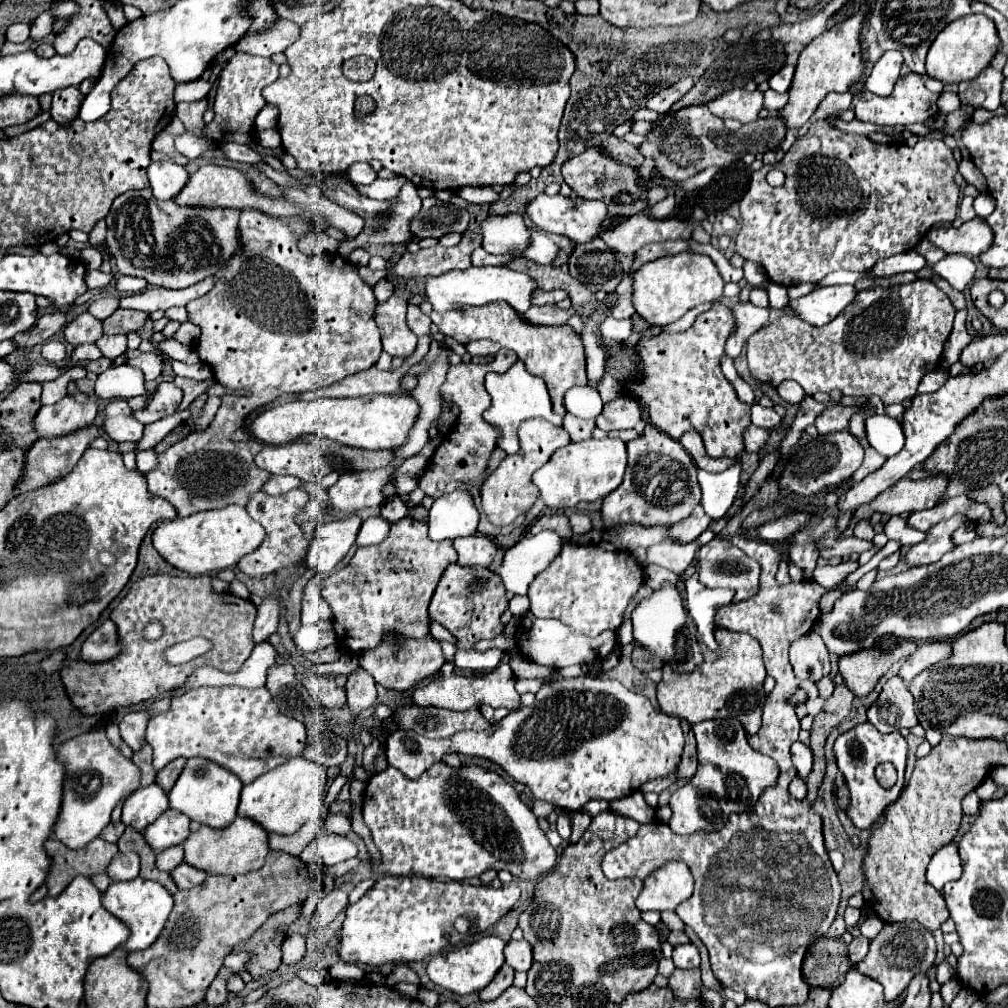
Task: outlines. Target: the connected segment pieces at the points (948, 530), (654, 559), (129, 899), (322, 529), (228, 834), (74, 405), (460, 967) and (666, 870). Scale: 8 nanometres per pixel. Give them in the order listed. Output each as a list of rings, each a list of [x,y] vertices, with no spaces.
[[[953,517],[949,521],[941,521],[937,523],[931,531],[927,531],[927,539],[923,543],[917,543],[913,545],[907,553],[905,553],[905,559],[909,565],[917,567],[917,565],[923,565],[923,563],[935,563],[941,559],[943,553],[951,551],[955,545],[951,543],[951,533],[963,525],[963,517]]]
[[[707,529],[705,533],[702,533],[695,541],[691,541],[687,545],[677,545],[677,543],[671,543],[671,541],[651,545],[647,549],[647,563],[655,563],[655,565],[661,565],[669,571],[681,573],[693,563],[699,547],[706,545],[715,536],[714,532]]]
[[[137,877],[133,881],[125,881],[125,883],[111,883],[109,889],[103,893],[103,905],[111,915],[121,919],[129,927],[131,935],[125,941],[125,949],[127,949],[127,953],[133,953],[133,951],[143,951],[143,949],[151,947],[159,939],[159,935],[173,911],[173,897],[157,881],[145,881],[145,879]]]
[[[357,515],[339,521],[329,521],[327,525],[319,525],[313,533],[313,541],[307,553],[307,561],[305,561],[307,567],[319,575],[331,573],[335,565],[353,547],[359,527],[361,527],[361,519]]]
[[[237,817],[225,829],[211,829],[207,825],[201,825],[199,831],[191,833],[185,839],[183,847],[185,847],[185,861],[211,875],[239,875],[257,871],[263,867],[265,855],[269,853],[267,831],[247,817]]]
[[[67,393],[55,405],[43,405],[35,417],[35,425],[39,429],[39,437],[51,439],[61,437],[63,433],[71,433],[83,425],[89,425],[97,415],[97,397],[83,395],[85,399],[79,401],[77,395]]]
[[[487,935],[471,945],[461,945],[461,947],[449,949],[445,953],[439,953],[427,965],[429,979],[435,985],[439,985],[447,991],[453,991],[457,995],[469,995],[473,991],[481,991],[483,987],[487,987],[491,983],[491,979],[503,965],[503,947],[505,947],[505,943],[499,937]]]
[[[667,861],[651,871],[645,879],[643,891],[637,897],[641,911],[675,909],[693,893],[693,875],[683,861]]]

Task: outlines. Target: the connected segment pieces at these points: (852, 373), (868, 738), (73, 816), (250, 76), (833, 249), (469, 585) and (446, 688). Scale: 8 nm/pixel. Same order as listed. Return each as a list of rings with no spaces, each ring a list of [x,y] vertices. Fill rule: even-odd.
[[[915,279],[895,287],[871,287],[855,295],[855,299],[827,325],[811,327],[795,315],[783,315],[777,321],[761,327],[749,337],[749,369],[763,383],[777,387],[785,379],[797,381],[807,395],[817,391],[841,391],[849,397],[877,395],[885,405],[905,403],[917,393],[917,385],[925,373],[939,367],[945,343],[953,329],[955,307],[951,299],[929,279]]]
[[[861,723],[843,735],[837,737],[835,741],[835,757],[839,771],[845,775],[849,793],[851,793],[851,803],[847,805],[845,813],[847,817],[855,823],[857,829],[871,829],[871,825],[877,823],[877,819],[883,813],[883,807],[887,807],[903,789],[905,785],[905,765],[907,765],[907,741],[901,733],[879,733],[871,723]],[[881,761],[889,761],[897,767],[899,779],[891,789],[883,789],[875,777],[875,769]]]
[[[101,727],[65,741],[57,749],[57,755],[67,765],[67,771],[63,805],[53,837],[63,841],[69,849],[83,849],[111,823],[111,811],[115,805],[141,787],[141,771],[107,739]]]
[[[237,51],[229,63],[223,67],[217,83],[217,93],[215,93],[215,119],[205,125],[205,135],[215,139],[217,143],[249,143],[255,139],[255,127],[253,121],[257,113],[265,107],[261,89],[269,83],[273,83],[279,77],[279,65],[273,63],[271,59],[263,59],[259,55],[249,55],[243,51]]]
[[[813,121],[811,127],[807,129],[807,133],[793,143],[793,147],[783,155],[781,161],[773,163],[771,167],[763,165],[759,171],[753,173],[751,187],[739,203],[743,223],[741,223],[737,241],[735,241],[737,243],[735,251],[747,261],[759,261],[765,267],[769,279],[779,283],[779,285],[785,285],[785,287],[793,287],[793,285],[799,285],[799,283],[819,283],[827,273],[839,271],[839,269],[869,273],[879,259],[887,259],[887,257],[893,257],[893,255],[907,253],[907,251],[915,249],[915,245],[923,239],[923,235],[935,223],[951,223],[955,219],[957,201],[959,201],[959,187],[953,183],[955,173],[957,173],[957,163],[953,159],[953,151],[941,139],[933,139],[933,141],[931,139],[921,139],[915,147],[907,147],[905,143],[873,143],[865,135],[839,131],[839,129],[831,127],[827,121]],[[771,169],[779,169],[779,171],[785,173],[785,183],[781,187],[771,187],[767,183],[765,177]]]
[[[451,563],[433,593],[429,617],[457,639],[457,649],[471,651],[481,639],[495,639],[503,633],[501,615],[507,611],[507,607],[507,591],[503,589],[503,581],[495,571],[487,567],[463,567]]]
[[[444,663],[437,679],[411,691],[411,701],[419,707],[431,705],[431,707],[441,707],[441,709],[451,709],[451,711],[465,711],[477,705],[491,705],[493,709],[505,707],[513,711],[521,703],[519,693],[515,691],[515,675],[507,663],[501,663],[495,671],[485,673],[485,675],[457,675],[454,665]]]

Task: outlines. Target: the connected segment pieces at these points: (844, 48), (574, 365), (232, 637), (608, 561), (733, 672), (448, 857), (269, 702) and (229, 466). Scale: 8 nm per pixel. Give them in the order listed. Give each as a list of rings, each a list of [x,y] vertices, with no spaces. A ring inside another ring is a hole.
[[[865,7],[853,19],[843,21],[835,29],[825,31],[803,49],[789,89],[789,101],[783,109],[779,109],[779,117],[785,121],[787,129],[801,129],[811,119],[817,105],[823,101],[823,97],[829,91],[839,91],[839,93],[849,91],[849,85],[863,73],[865,65],[861,59],[861,45],[859,45],[859,31],[863,17],[865,17]]]
[[[503,301],[487,303],[483,307],[465,307],[465,311],[455,309],[445,315],[433,311],[431,319],[443,335],[455,339],[457,343],[467,345],[469,341],[475,339],[491,339],[501,347],[515,351],[523,359],[527,371],[545,381],[553,401],[553,411],[559,415],[565,415],[565,407],[563,407],[565,391],[575,385],[587,385],[583,343],[581,337],[575,335],[575,331],[569,325],[551,325],[551,327],[529,325],[521,319],[521,315],[511,305]]]
[[[149,575],[133,583],[129,593],[111,611],[111,621],[117,625],[119,635],[119,655],[103,663],[89,663],[83,659],[69,661],[61,669],[61,679],[73,705],[87,715],[107,713],[115,707],[129,707],[147,699],[157,699],[165,691],[183,685],[187,675],[199,665],[213,665],[225,673],[239,671],[255,647],[251,637],[255,619],[257,607],[249,599],[241,599],[233,593],[217,593],[211,587],[209,575]],[[151,619],[159,619],[165,625],[165,633],[159,641],[147,643],[141,639],[141,631]],[[191,637],[205,637],[213,643],[213,647],[205,655],[183,665],[167,665],[161,659],[161,651],[165,647]]]
[[[563,545],[559,557],[547,571],[535,577],[529,589],[531,613],[553,617],[577,633],[597,637],[605,629],[619,629],[623,613],[645,581],[643,565],[631,553],[607,553],[599,545]]]
[[[727,629],[715,631],[717,649],[705,653],[705,663],[693,673],[677,673],[673,663],[663,665],[663,679],[657,683],[657,701],[663,713],[689,721],[691,725],[707,719],[737,719],[743,729],[753,735],[761,727],[761,709],[765,701],[763,679],[765,665],[761,645],[747,633]]]
[[[439,761],[417,779],[409,779],[395,767],[387,767],[367,781],[363,793],[363,819],[381,853],[379,863],[373,863],[371,867],[373,873],[381,875],[411,873],[433,879],[447,877],[453,881],[463,881],[479,877],[489,869],[507,869],[521,879],[539,879],[557,863],[555,849],[549,845],[537,817],[521,801],[515,787],[501,775],[477,765],[461,765],[455,769]]]
[[[237,685],[229,687],[199,687],[183,697],[175,697],[171,701],[171,707],[153,717],[147,725],[147,743],[153,747],[153,767],[155,771],[161,771],[167,763],[171,763],[177,757],[203,757],[209,761],[215,761],[217,765],[223,765],[227,771],[235,773],[243,783],[251,783],[255,777],[271,771],[273,767],[285,763],[287,759],[301,755],[305,749],[305,725],[293,717],[287,717],[279,713],[277,703],[273,701],[267,687],[257,689],[245,689]]]
[[[257,209],[241,211],[239,243],[241,249],[215,273],[213,289],[185,305],[189,321],[201,327],[201,337],[195,345],[199,359],[213,369],[219,385],[235,393],[223,395],[215,421],[205,431],[191,433],[183,441],[171,445],[159,455],[157,467],[145,473],[149,491],[173,503],[179,517],[221,509],[231,503],[245,505],[249,493],[263,487],[269,473],[255,469],[253,463],[253,457],[263,443],[253,439],[235,443],[231,439],[251,411],[271,403],[283,393],[305,393],[337,383],[347,375],[373,367],[381,355],[381,335],[373,321],[377,301],[373,289],[361,281],[357,267],[351,265],[349,259],[343,259],[337,253],[333,259],[299,251],[299,237],[295,231],[283,219]]]

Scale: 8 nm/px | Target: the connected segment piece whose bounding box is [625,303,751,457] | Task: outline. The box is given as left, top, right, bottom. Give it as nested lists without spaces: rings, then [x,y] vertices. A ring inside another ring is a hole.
[[[713,303],[713,307],[701,313],[687,331],[661,331],[653,337],[641,335],[635,347],[641,379],[625,383],[625,393],[649,415],[651,425],[659,427],[673,439],[695,429],[703,437],[705,449],[711,457],[739,457],[745,451],[743,433],[751,425],[751,407],[737,397],[733,385],[721,371],[723,341],[733,327],[735,319],[731,309],[723,303]]]

